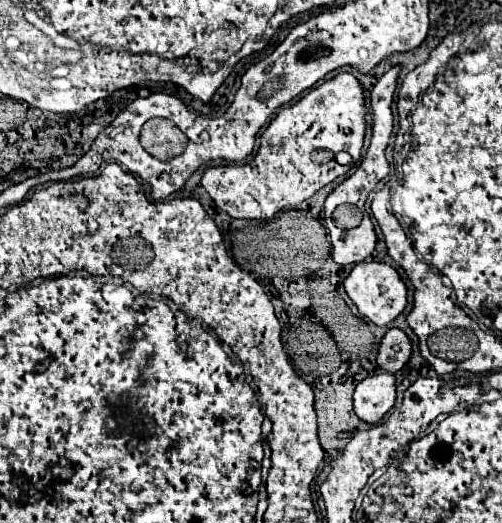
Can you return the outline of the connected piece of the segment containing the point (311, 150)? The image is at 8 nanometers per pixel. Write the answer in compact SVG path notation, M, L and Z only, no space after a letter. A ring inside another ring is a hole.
M342 72L332 80L312 88L302 100L284 106L260 138L260 150L252 162L210 166L202 176L202 186L218 208L232 218L270 220L280 210L308 200L314 192L346 174L350 166L340 166L334 154L344 150L352 154L352 162L360 160L366 132L366 104L360 82ZM314 128L318 132L314 134Z

